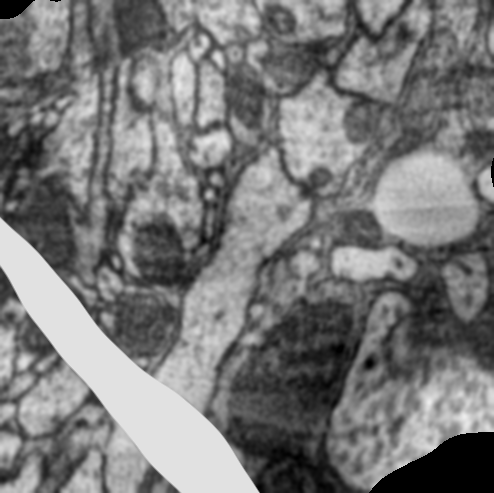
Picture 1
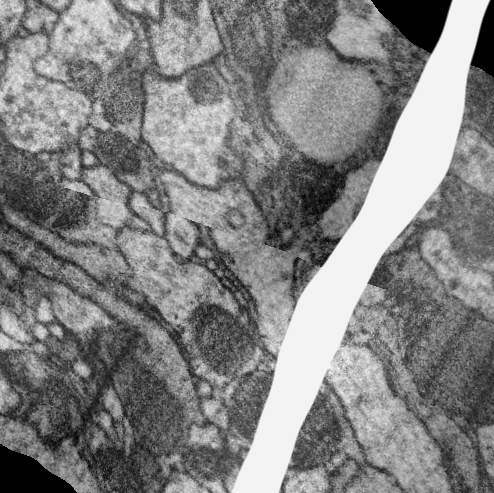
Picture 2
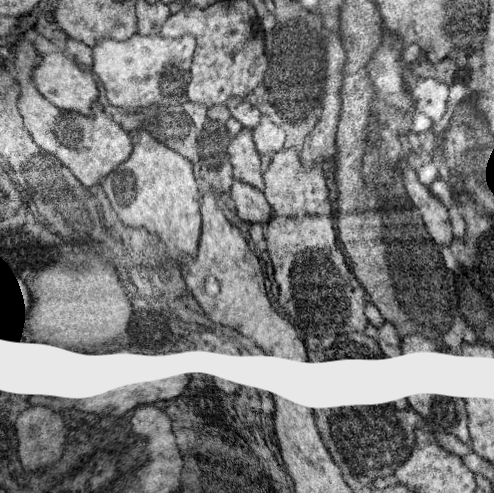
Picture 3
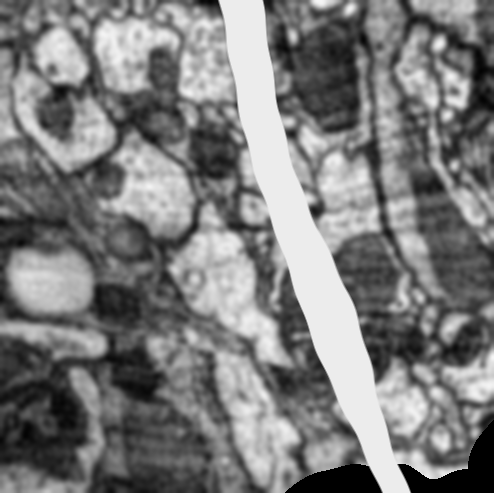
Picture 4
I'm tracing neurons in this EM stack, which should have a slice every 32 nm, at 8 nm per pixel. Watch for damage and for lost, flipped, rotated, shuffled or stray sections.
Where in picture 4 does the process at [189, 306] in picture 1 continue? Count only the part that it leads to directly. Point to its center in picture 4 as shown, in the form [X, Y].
[218, 283]

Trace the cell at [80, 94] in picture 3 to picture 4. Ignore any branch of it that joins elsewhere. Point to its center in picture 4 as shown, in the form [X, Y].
[59, 58]

